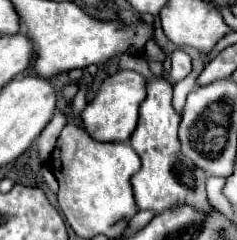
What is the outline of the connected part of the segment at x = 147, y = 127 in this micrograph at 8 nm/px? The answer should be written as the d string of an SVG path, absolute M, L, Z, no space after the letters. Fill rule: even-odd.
M122 55L120 69L134 69L148 79L148 97L144 99L144 103L140 107L140 121L138 121L134 135L130 137L130 145L142 159L142 169L132 177L138 211L148 209L154 213L162 213L176 203L190 203L192 207L208 213L212 209L212 205L208 203L206 189L204 189L206 173L200 167L196 167L180 151L180 139L178 139L180 115L172 107L172 85L166 79L156 79L150 73L144 57Z

